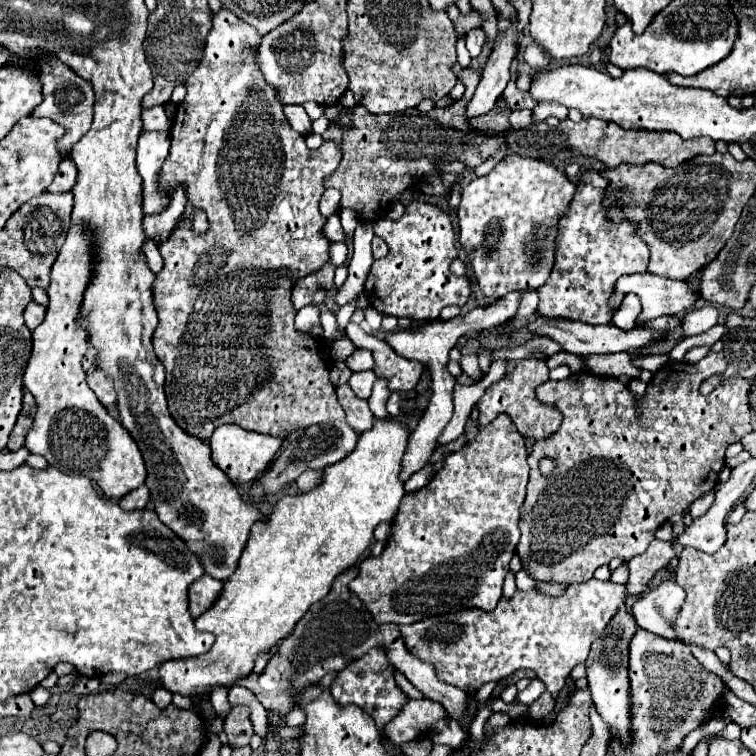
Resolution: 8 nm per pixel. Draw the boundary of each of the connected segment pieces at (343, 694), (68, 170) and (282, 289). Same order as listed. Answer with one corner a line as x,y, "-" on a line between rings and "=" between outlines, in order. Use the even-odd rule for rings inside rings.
373,648
371,652
367,652
367,656
361,656
359,660
347,664
347,668
343,668
331,682
331,694
339,706
355,704
361,710
365,710
377,722
383,741
388,739
383,730
385,724
391,722
397,716
397,712
401,712
401,706
409,698
395,682
395,668
389,664
383,648
=
63,158
55,180
47,186
47,192
53,192
53,194
57,194
57,192
69,192
69,188
73,188
75,180
77,180
75,164
69,162
69,158
=
221,8
217,14
213,14
213,28
207,34
207,44
203,52
203,60
199,62
197,70
185,80
187,86
187,98
177,106
175,120
171,126
171,150
169,156
163,162
163,168
159,172
159,180
167,184
167,192
175,192
179,186
185,186
187,204
183,212
183,226
177,226
165,242
159,242
159,252
165,260
163,270
155,276
155,310
159,316
159,326
155,328
155,340
153,350
161,364
165,364
167,380
165,380
165,392
167,392
167,404
171,418
183,428
189,436
195,436
199,440
209,440
213,430
221,424
237,424
245,430
261,432
261,434
283,434
291,436
293,432
305,430
311,424
329,422
329,420
345,420
345,412
337,400
335,388
329,384
329,362
321,358
321,350
317,344
321,340
313,340
309,334
301,334
295,330
295,310
291,304
291,290
293,284
307,274
319,270
329,260
329,246
331,242
323,234
323,226
327,222
325,216
321,216
317,204
323,194
323,178
331,176
339,162
341,162
341,148
335,142
323,142
317,150
309,150
305,146
305,138
295,132
283,114
283,104
279,104
279,98
275,96
275,88
263,80
263,74
259,68
255,68
255,56
259,48
259,32
251,26
247,26
243,20
239,20
229,8
-
199,206
207,214
207,222
211,224
211,230
205,234
195,234
191,228
191,212

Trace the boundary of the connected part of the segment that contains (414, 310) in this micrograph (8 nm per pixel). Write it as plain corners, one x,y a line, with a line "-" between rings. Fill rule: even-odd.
413,200
405,206
405,214
399,220
373,220
373,230
375,236
383,238
389,246
389,254
373,262
365,282
365,296
377,312
409,318
413,322
429,322
439,318
441,308
463,306
469,300
469,280
465,276
459,278
449,270
449,264
459,254
455,230
445,210
435,204

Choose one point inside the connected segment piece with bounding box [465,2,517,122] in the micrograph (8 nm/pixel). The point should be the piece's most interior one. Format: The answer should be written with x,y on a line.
496,74

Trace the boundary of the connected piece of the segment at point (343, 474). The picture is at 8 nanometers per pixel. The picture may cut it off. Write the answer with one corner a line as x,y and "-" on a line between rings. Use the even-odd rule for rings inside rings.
393,418
379,420
371,430
359,436
355,450
341,462
327,466
321,486
313,488
303,496
285,496
273,508
273,514
267,516
267,522
257,522
251,528
249,542
239,560
239,568
231,578
225,580
225,588
219,600
195,620
195,626
203,632
215,634
215,644
209,652
191,658
167,660
159,666
163,688
169,692
179,692
183,696
203,696
217,686
231,688
237,680
247,676
253,670
253,660
259,652
269,650
285,636
289,636
295,624
305,616
311,604
323,600
337,574
353,566
363,558
365,550
373,540
373,530
381,522
393,522
399,502
403,498
403,482
399,480
401,458
407,448
409,430
395,422

